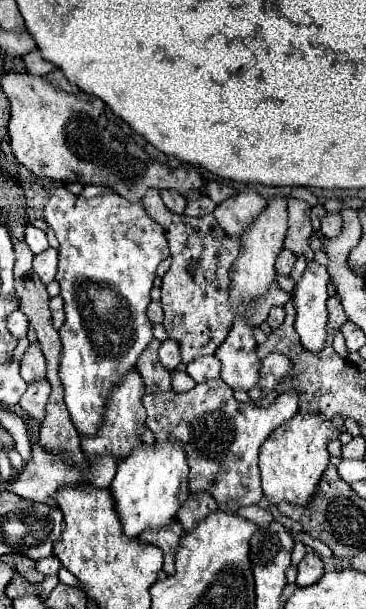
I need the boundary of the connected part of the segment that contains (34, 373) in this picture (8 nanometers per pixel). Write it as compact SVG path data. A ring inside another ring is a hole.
M38 342L28 346L28 350L24 352L24 356L20 360L20 368L22 368L22 378L26 382L46 376L46 360L42 356L42 348Z

